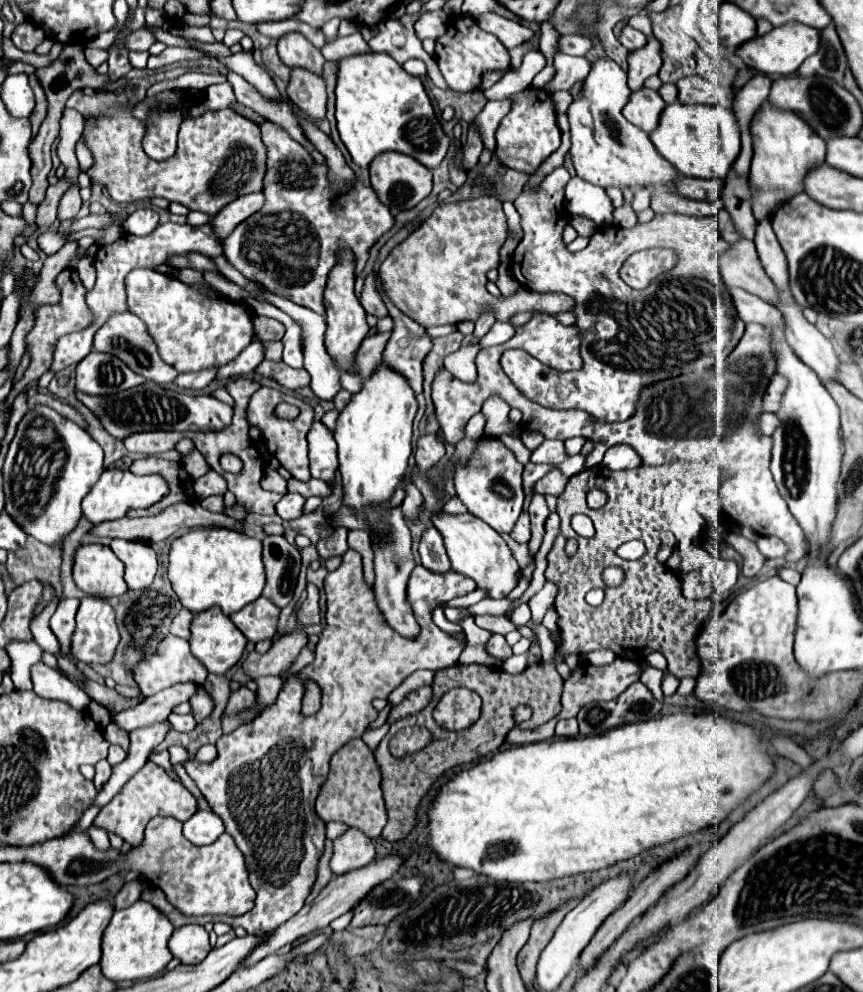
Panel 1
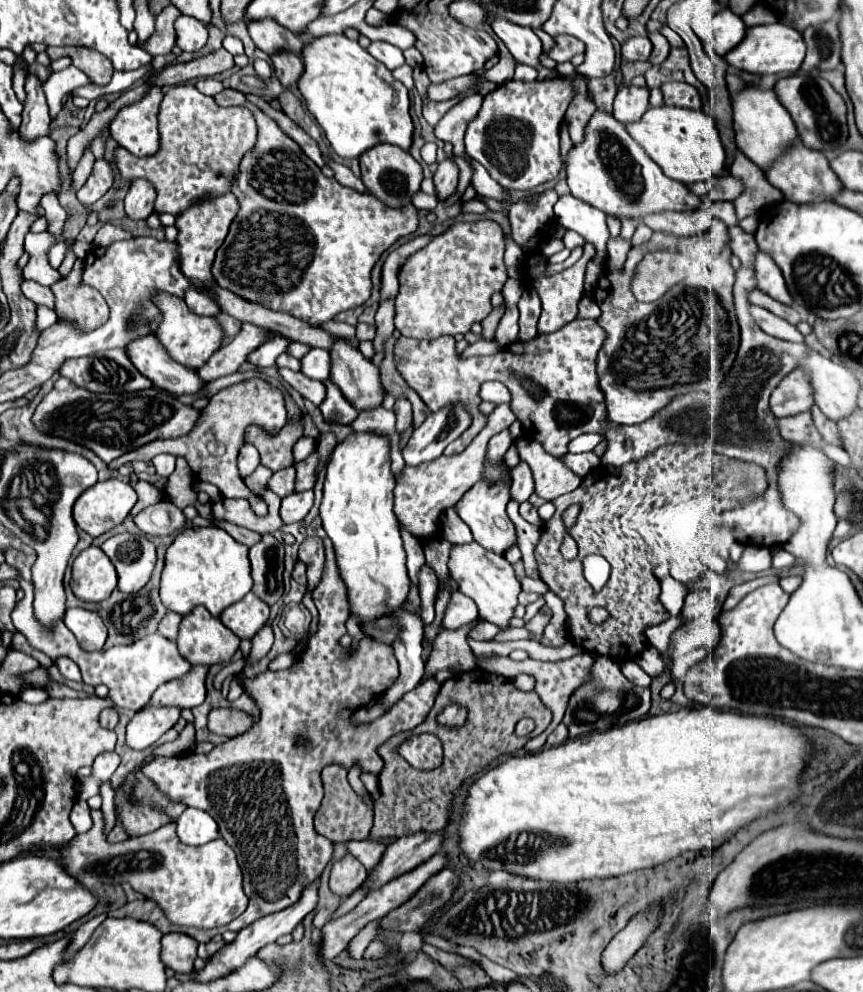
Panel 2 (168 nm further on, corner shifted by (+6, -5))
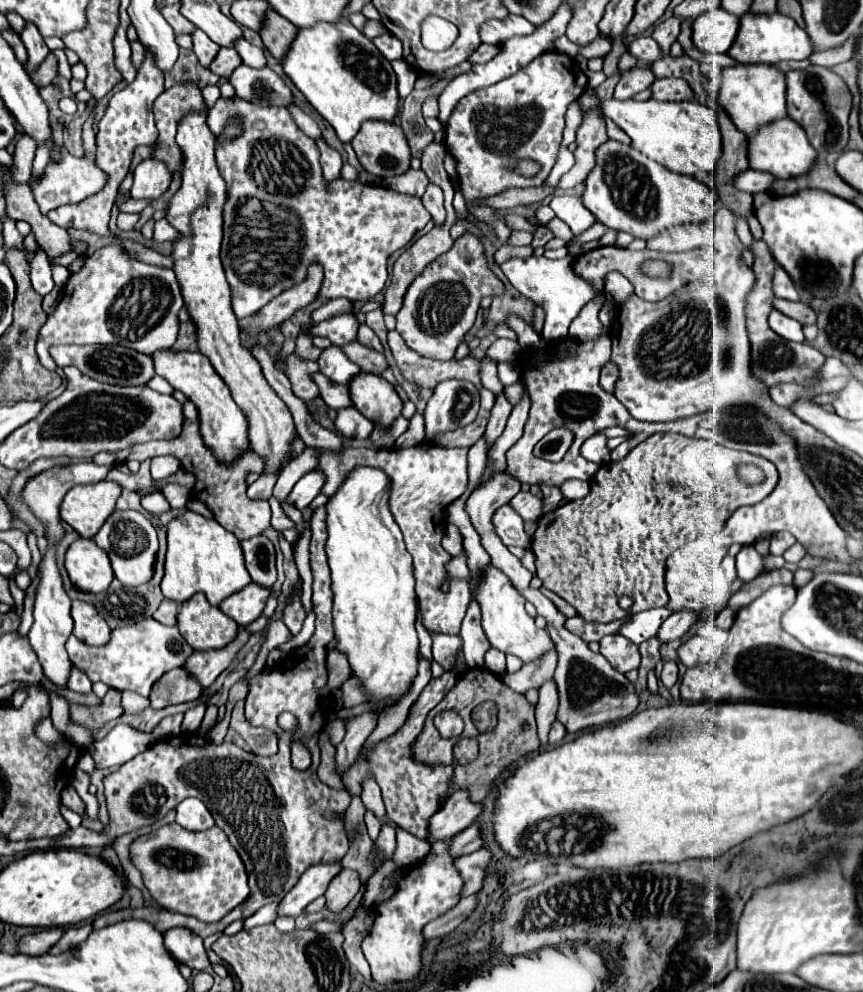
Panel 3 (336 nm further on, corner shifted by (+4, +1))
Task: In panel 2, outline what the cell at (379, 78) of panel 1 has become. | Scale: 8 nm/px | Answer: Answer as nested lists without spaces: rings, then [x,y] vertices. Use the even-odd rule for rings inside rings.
[[[346,35],[316,37],[302,47],[300,57],[304,61],[304,71],[298,79],[298,89],[306,99],[308,111],[316,117],[340,157],[360,157],[368,147],[374,147],[378,143],[392,143],[406,151],[410,149],[414,125],[408,113],[408,89],[400,81],[396,81],[378,59],[374,59],[366,49],[362,49],[358,41],[352,41]]]

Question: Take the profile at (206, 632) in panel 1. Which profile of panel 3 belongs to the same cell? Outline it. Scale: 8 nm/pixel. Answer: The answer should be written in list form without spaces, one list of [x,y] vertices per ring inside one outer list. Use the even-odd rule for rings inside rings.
[[[196,593],[180,605],[178,629],[196,651],[222,649],[236,639],[238,625],[218,607],[208,605],[204,593]]]

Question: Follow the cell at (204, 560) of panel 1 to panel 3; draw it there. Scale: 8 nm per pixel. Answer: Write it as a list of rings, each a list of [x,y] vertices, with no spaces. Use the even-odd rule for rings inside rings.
[[[186,511],[168,523],[168,553],[162,579],[162,593],[166,599],[184,603],[194,593],[204,593],[210,605],[220,605],[228,595],[244,589],[250,581],[238,537],[218,521]]]

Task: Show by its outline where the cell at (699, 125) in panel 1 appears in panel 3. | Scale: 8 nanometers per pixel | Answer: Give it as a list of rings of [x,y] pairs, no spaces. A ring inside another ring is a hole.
[[[656,99],[648,101],[598,101],[604,115],[610,117],[620,129],[632,139],[636,147],[646,157],[662,163],[666,169],[682,175],[694,175],[698,171],[714,173],[716,161],[720,159],[720,127],[714,111],[696,101],[682,103],[662,103]]]

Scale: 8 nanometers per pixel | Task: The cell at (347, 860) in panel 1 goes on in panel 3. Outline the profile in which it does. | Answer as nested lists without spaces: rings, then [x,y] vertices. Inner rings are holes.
[[[342,869],[328,885],[328,891],[326,891],[326,907],[330,911],[340,911],[344,909],[352,899],[354,895],[358,893],[362,881],[360,881],[360,875],[358,871],[354,869]]]

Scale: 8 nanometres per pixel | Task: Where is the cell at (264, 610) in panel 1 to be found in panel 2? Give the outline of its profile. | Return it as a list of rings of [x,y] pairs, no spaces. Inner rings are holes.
[[[248,593],[244,599],[224,609],[220,621],[240,639],[252,639],[256,631],[268,621],[268,605],[254,593]]]

